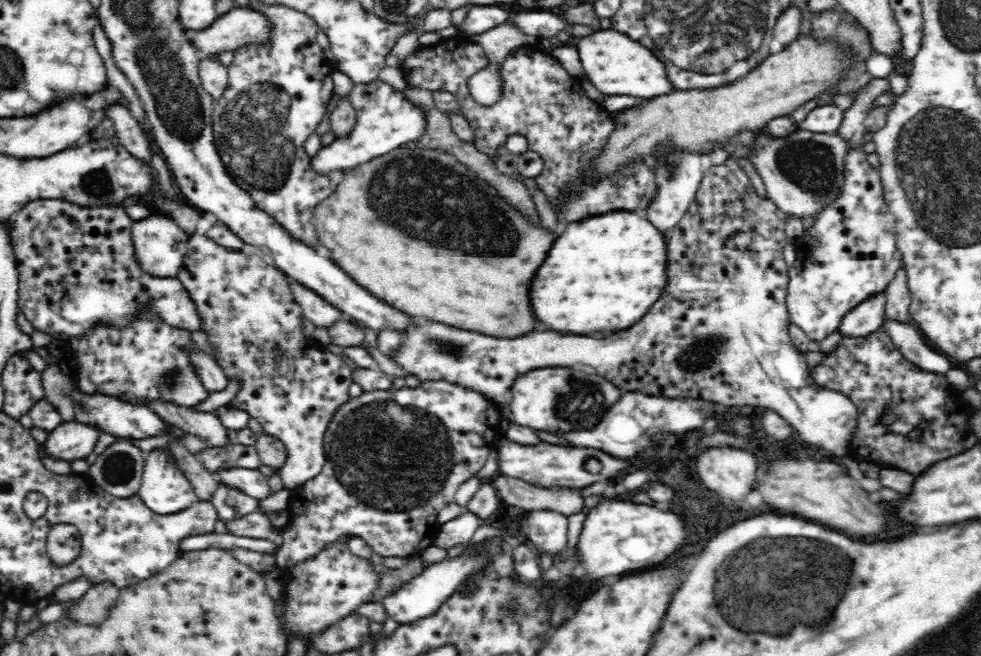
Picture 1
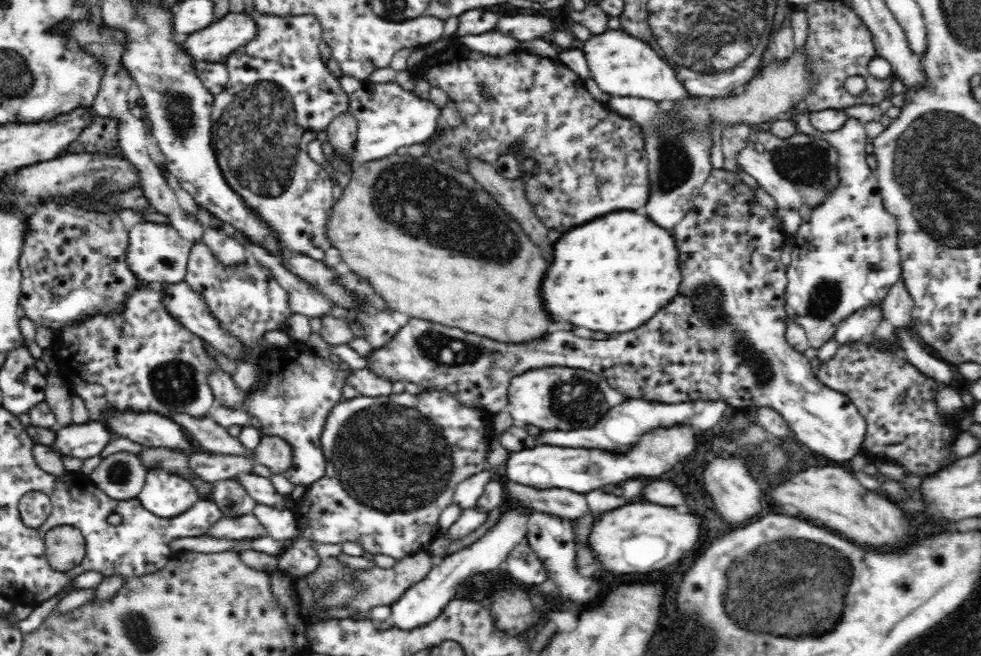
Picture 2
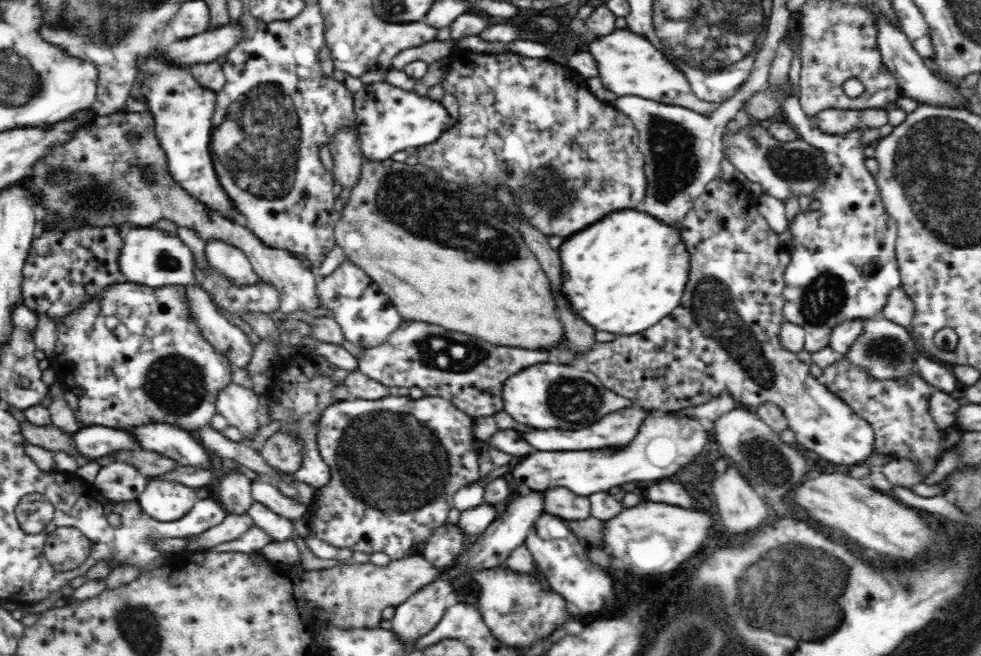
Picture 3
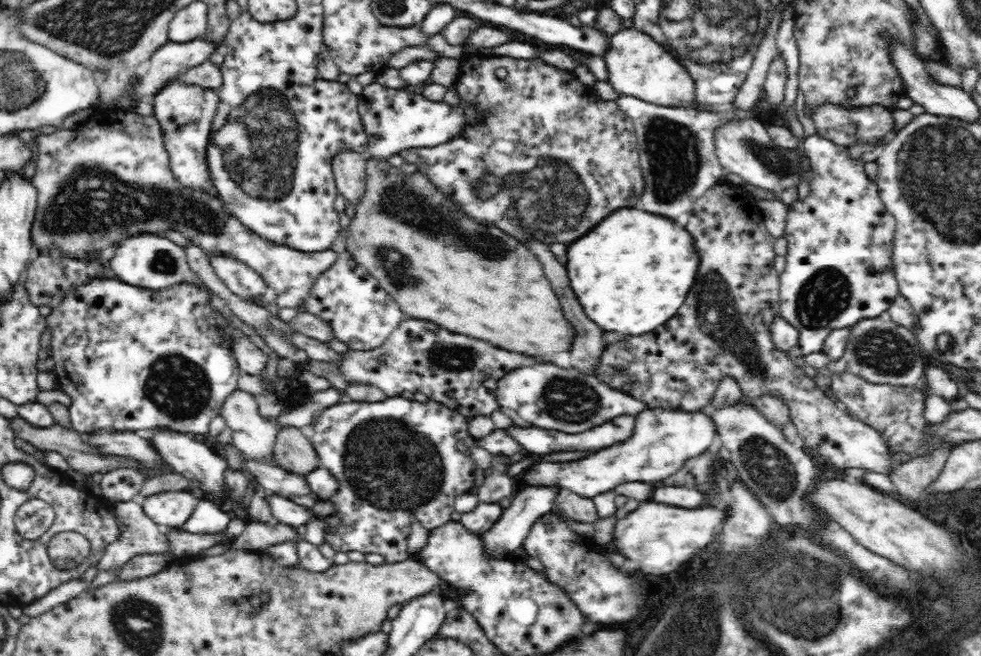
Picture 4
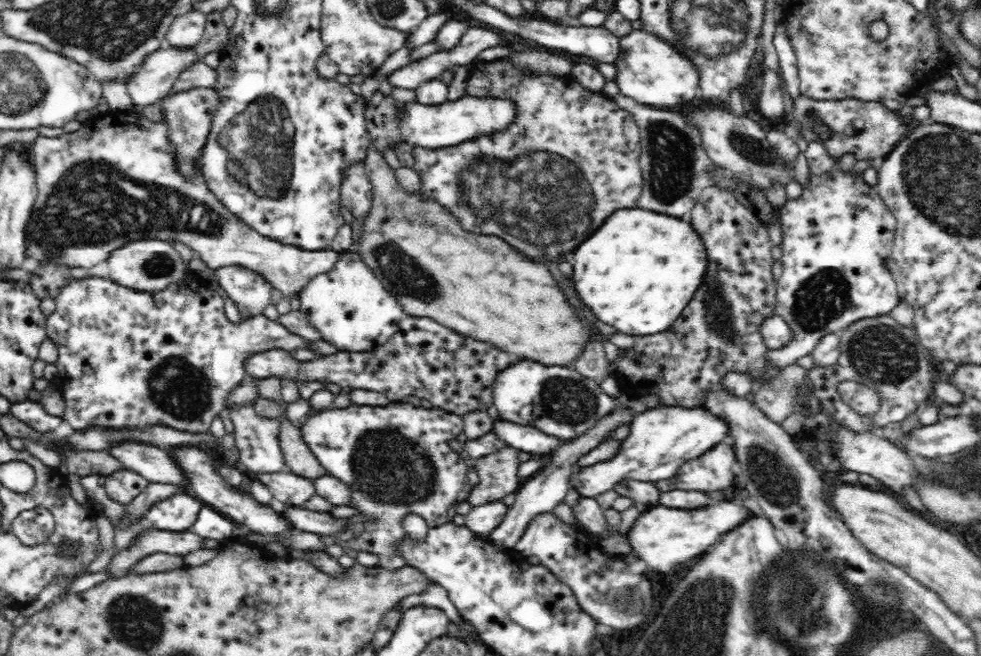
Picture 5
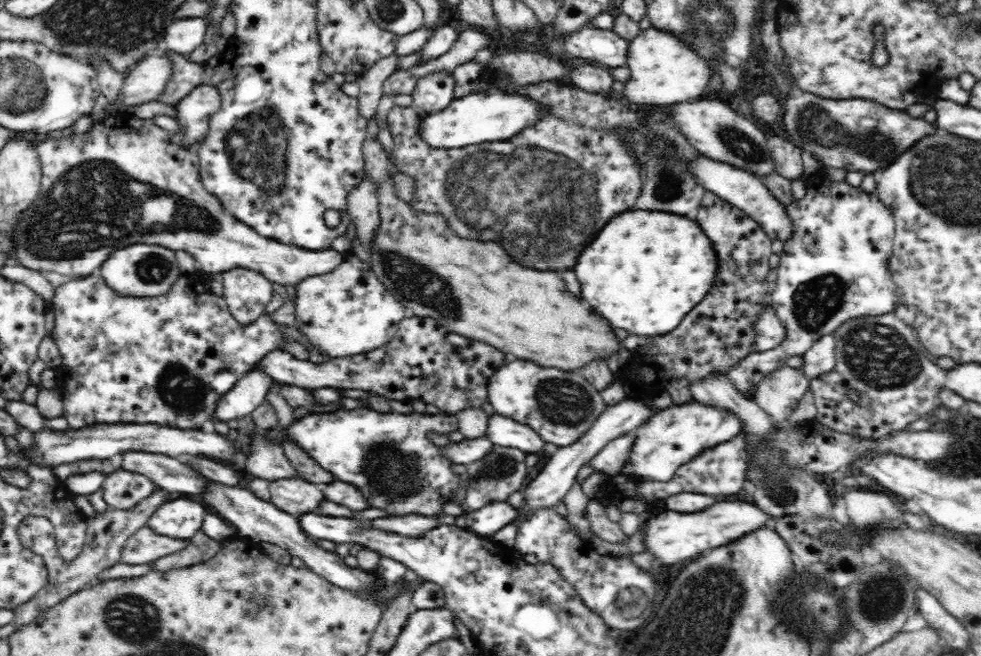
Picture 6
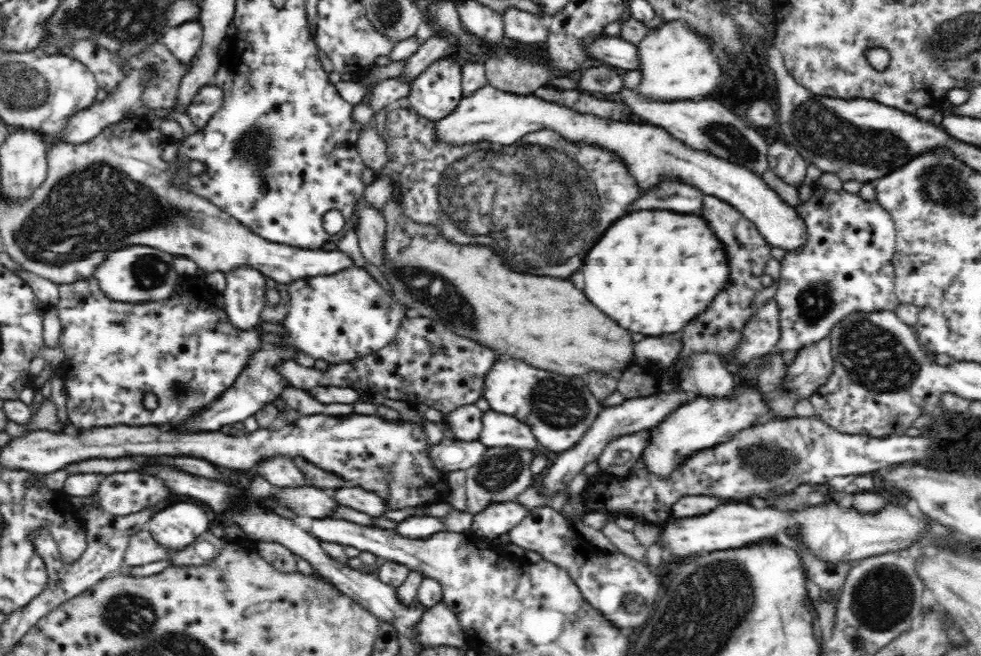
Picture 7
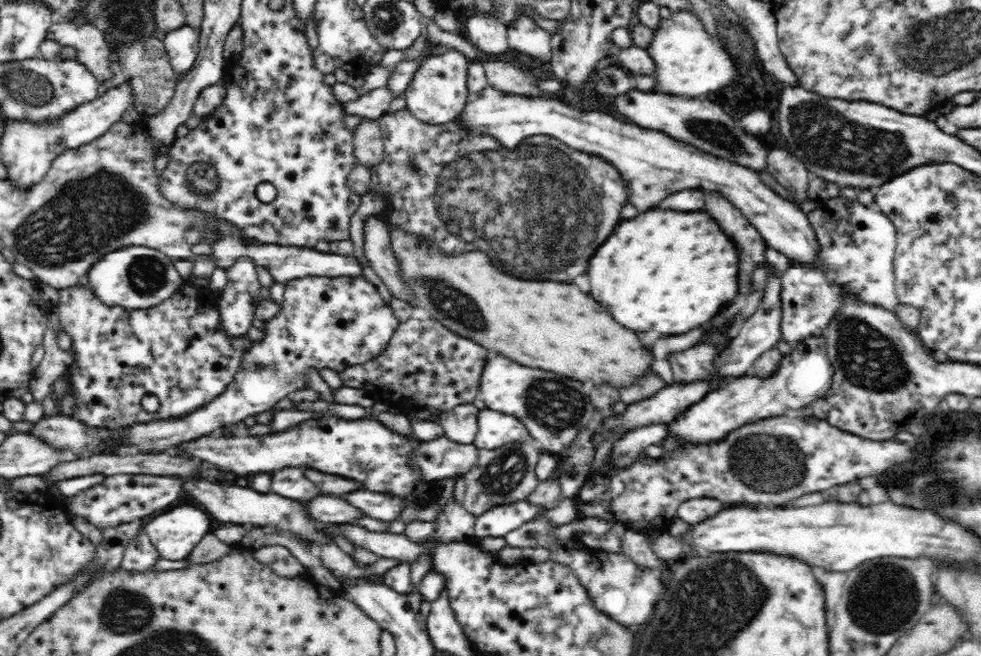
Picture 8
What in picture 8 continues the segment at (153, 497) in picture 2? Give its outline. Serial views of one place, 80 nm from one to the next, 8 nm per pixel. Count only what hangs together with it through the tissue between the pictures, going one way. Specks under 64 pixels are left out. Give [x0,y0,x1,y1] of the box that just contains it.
[143,506,210,560]

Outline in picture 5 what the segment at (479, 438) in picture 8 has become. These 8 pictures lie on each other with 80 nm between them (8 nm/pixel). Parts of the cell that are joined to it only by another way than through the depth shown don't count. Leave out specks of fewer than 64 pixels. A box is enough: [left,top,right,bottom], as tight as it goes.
[492,417,562,454]

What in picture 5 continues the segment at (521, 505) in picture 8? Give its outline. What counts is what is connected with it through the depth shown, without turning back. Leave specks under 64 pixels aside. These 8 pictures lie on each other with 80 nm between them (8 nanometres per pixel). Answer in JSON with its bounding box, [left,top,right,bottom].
[464,500,508,537]

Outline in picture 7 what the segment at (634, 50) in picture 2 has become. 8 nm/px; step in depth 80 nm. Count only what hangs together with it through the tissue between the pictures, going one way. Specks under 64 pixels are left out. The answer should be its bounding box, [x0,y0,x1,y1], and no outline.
[637,20,722,102]

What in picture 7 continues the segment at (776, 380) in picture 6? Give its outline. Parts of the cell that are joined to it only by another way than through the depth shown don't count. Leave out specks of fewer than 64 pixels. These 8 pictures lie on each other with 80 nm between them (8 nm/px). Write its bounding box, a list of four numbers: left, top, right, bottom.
[756,353,797,418]

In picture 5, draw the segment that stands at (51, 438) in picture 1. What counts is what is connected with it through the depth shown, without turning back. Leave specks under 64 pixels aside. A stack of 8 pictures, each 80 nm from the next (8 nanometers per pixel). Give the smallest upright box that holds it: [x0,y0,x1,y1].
[111,441,187,491]

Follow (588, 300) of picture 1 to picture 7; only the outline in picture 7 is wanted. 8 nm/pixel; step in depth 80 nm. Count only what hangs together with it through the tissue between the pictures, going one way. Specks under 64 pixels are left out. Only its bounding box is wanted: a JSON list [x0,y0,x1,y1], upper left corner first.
[582,210,724,336]

